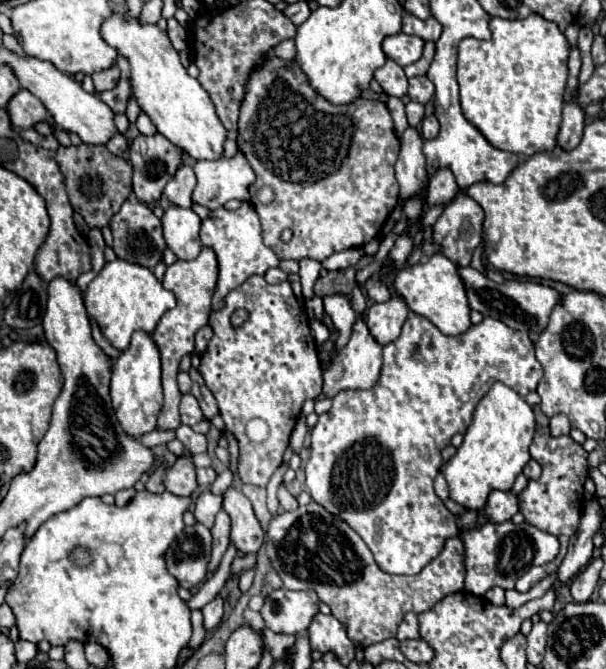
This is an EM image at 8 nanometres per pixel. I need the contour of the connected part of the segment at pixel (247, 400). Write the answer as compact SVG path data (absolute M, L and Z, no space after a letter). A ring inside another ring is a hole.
M253 275L229 291L225 305L211 313L209 327L213 329L213 339L201 355L199 373L217 399L225 429L239 441L241 481L265 487L281 465L303 401L317 399L321 393L323 367L317 343L309 333L305 311L293 295L289 281L269 285L261 275ZM239 307L249 311L249 319L241 327L233 327L231 313ZM253 417L263 419L271 429L263 443L253 443L245 435L245 425Z

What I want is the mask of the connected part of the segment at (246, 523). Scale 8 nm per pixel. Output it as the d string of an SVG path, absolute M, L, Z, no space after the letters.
M229 487L223 493L223 509L231 517L231 543L235 545L237 551L241 553L251 553L259 551L263 545L263 529L253 513L251 501L237 489Z

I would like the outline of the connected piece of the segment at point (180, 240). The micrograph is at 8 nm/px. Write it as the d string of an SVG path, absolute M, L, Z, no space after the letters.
M169 205L161 217L161 227L163 227L163 237L167 247L171 247L171 251L179 259L189 261L199 255L201 219L193 209Z

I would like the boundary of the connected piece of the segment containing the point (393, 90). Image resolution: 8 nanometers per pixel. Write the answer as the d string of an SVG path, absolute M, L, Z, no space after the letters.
M387 59L387 63L383 67L379 67L373 77L377 79L377 83L383 87L383 91L387 95L403 97L407 93L407 77L403 73L403 67L399 67L391 59Z

